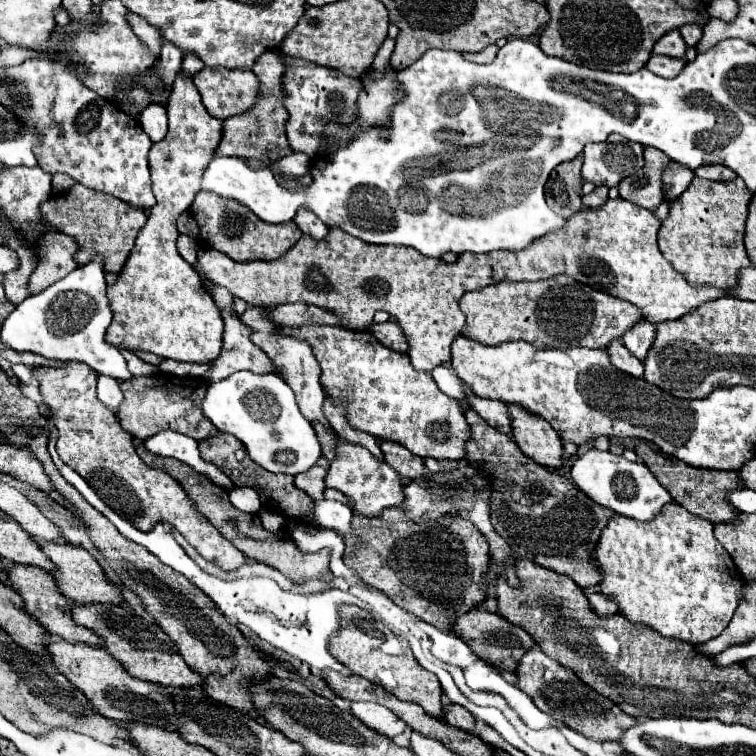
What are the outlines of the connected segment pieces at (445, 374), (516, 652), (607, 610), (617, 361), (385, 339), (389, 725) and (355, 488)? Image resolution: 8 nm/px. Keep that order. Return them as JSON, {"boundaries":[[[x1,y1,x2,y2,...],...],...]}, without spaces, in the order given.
{"boundaries":[[[440,366,440,368,432,370,432,376,434,376,438,388,440,388,444,394,448,394,450,398,454,398,454,400,458,400,458,402,466,398,466,392,464,392,464,386,462,386,460,378,458,378,450,368]],[[474,608,470,612,466,612,464,616,458,616,454,620,452,626,452,634,462,638,462,642,466,642,470,646,470,650,484,662,492,664,494,668,498,668,500,672,514,672,514,668,518,666,520,658,534,648,534,640,530,638,530,634,526,634,522,628,510,624,508,620,504,620,502,616,498,616,496,612,488,612,484,608]],[[584,588,584,594,586,594,592,610,594,610,598,616,612,616,612,614,618,612,618,606,616,606,612,600,608,600,606,596,602,596,600,592,594,592,594,588,590,588,590,590]],[[614,340,614,342,606,348,606,352,610,354,610,360,612,360,612,364,614,364,618,370,622,370,622,372,626,372,626,374,630,374,630,376,644,376,644,366,642,366,642,362,640,362,638,358,634,358,620,340]],[[388,320,384,324,370,324,368,332,372,332,384,346,388,346,396,352,406,352,406,338,396,322]],[[352,702,350,710,364,726,370,726,372,730,376,730,378,734,384,734,388,738,394,738,406,730,406,724,398,716,394,716,394,712,390,712,388,708,384,708,380,704]],[[336,438,336,456,330,462,324,482,326,488,340,490,350,500,350,508,366,518,374,518,382,514,386,508,400,506,404,502,406,484,402,476,396,470,392,470,388,462,374,458,362,444,352,444,342,438]]]}

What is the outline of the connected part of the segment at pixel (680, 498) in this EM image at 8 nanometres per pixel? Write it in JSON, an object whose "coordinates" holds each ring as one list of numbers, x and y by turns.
{"coordinates":[[640,442,636,448,636,454,638,458,644,460,644,464,650,468,650,472,658,478,658,482,662,486,666,486,666,490,670,492,670,496,674,498,674,502,678,502,680,506,684,506,688,512,696,514,696,516,702,516,710,522,728,522,736,516,736,510,724,502,726,500,726,494,730,490,736,490,736,488,742,488,742,484,738,482,738,474,736,472,718,472,718,470,700,470,700,468,692,468,680,460,672,462,670,458,662,456,660,452,656,452,650,444,646,442]]}

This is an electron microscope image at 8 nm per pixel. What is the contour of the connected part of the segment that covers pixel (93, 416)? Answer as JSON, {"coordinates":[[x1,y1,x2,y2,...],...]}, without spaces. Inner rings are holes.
{"coordinates":[[62,362,60,366,34,366,34,378,40,382,40,394,42,394,42,402,48,406,50,410,50,422,58,428,58,442,56,442,56,450,62,462,66,462,72,470,76,470,82,478,86,478,88,486,92,486,92,490,108,504,114,508,114,512,122,514,122,518,126,518,132,526,136,526,142,532,150,532,158,522,168,522,172,528,176,528,196,550,198,554,216,564,218,568,222,568,224,572,232,572,238,570,242,564,246,564,246,556,230,542,224,540,222,534,198,512,198,508,194,506,194,502,188,498,188,494,184,492,184,488,166,472,162,470,154,470,150,466,146,466,132,444,132,436,128,432,124,432,114,416,112,410,108,410,106,404,102,404,96,398,96,380,98,374,94,368,86,366,84,362]]}

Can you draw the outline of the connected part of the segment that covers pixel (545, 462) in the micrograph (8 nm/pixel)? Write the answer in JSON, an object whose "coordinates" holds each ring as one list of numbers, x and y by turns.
{"coordinates":[[508,406,508,410,514,422,512,438,518,448,544,468,562,468,562,440,554,428,544,418,534,416,520,406]]}

